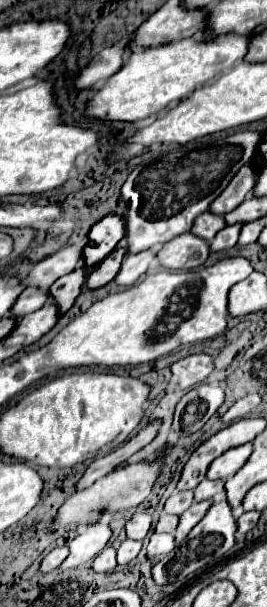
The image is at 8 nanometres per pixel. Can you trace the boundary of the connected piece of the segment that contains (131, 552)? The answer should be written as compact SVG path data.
M124 540L118 548L118 564L128 564L130 560L134 560L138 556L142 548L142 542L136 542L136 540Z

